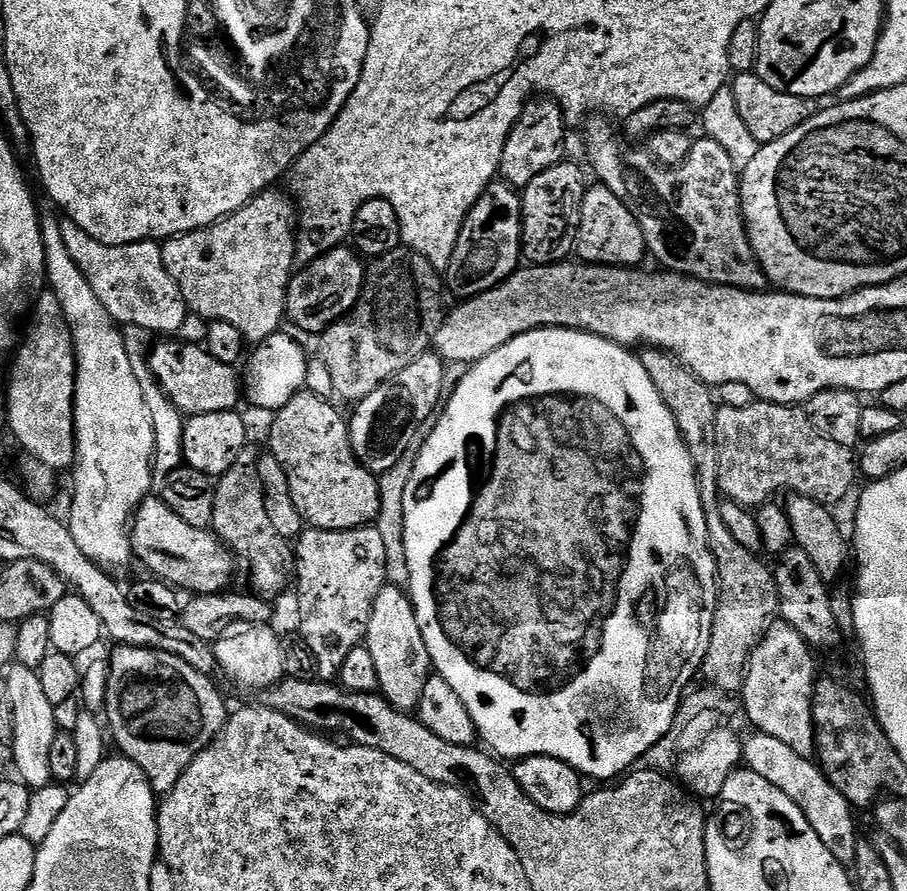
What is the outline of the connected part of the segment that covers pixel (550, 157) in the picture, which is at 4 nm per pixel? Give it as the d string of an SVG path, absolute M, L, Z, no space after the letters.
M533 98L524 105L524 112L516 119L515 126L506 138L506 146L500 159L499 179L517 190L522 190L550 166L559 164L565 159L564 152L564 111L551 98Z

